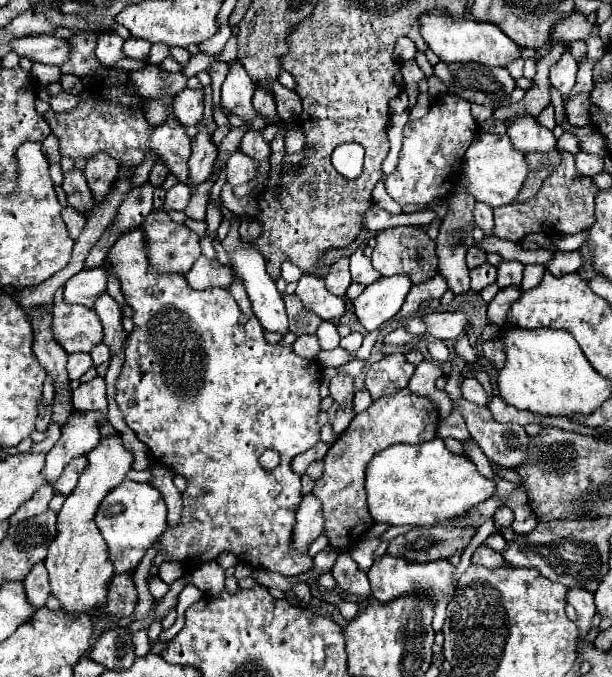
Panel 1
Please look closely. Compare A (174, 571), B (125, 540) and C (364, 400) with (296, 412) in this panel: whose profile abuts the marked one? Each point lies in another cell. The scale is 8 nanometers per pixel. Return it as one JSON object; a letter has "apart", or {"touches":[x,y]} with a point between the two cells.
{"A":{"touches":[178,562]},"B":{"touches":[160,535]},"C":"apart"}

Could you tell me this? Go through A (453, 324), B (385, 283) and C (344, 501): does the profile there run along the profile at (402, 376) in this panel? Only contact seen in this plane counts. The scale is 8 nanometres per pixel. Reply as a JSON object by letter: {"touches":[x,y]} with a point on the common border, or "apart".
{"A":"apart","B":"apart","C":{"touches":[390,393]}}

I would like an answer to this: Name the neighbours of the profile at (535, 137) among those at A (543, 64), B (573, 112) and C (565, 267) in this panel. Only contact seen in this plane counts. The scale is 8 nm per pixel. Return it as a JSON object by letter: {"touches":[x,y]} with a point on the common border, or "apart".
{"A":{"touches":[526,114]},"B":"apart","C":"apart"}

